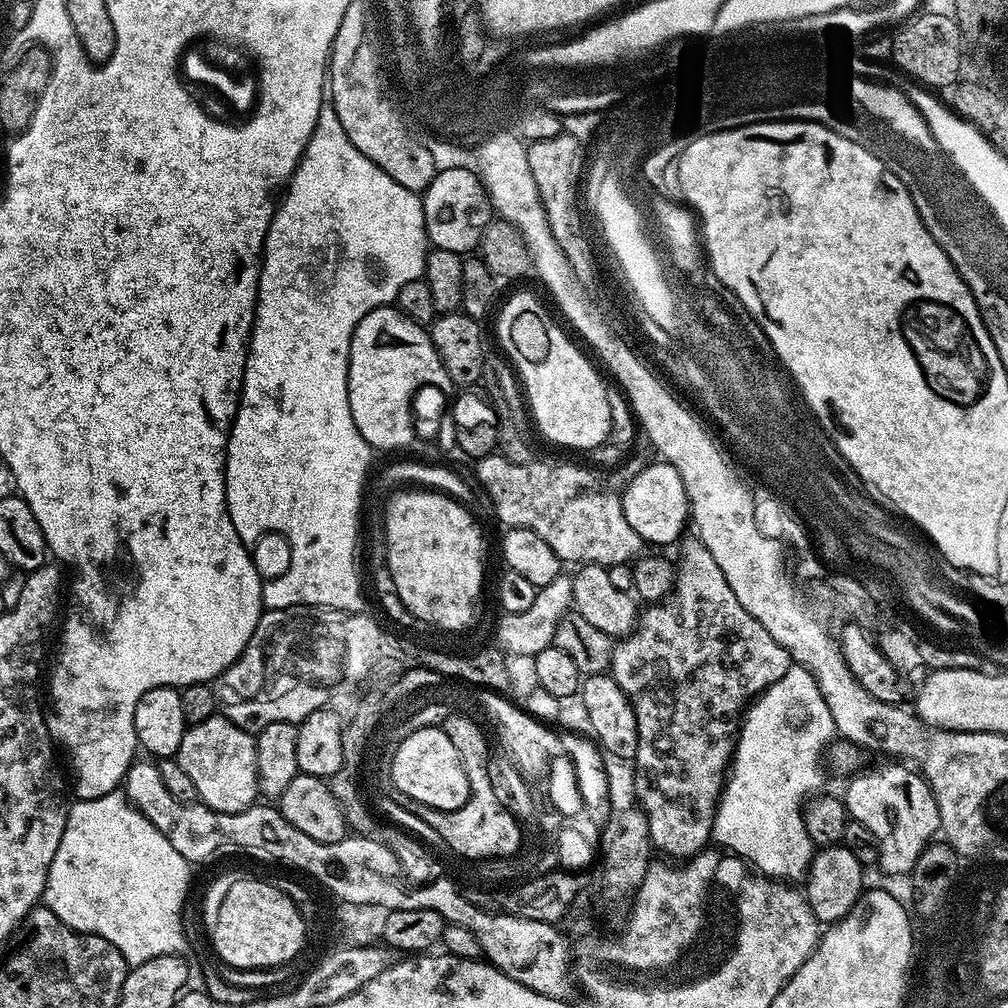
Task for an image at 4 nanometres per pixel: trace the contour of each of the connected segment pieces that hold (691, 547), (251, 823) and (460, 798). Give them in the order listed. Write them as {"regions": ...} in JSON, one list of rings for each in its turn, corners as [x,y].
{"regions":[[[[692,538],[680,552],[680,564],[675,565],[676,585],[672,593],[658,604],[647,605],[639,613],[636,626],[629,636],[617,639],[612,649],[612,666],[610,674],[618,682],[618,686],[628,695],[628,700],[634,710],[634,718],[638,722],[638,750],[636,751],[636,800],[638,806],[646,814],[646,820],[650,822],[650,838],[653,849],[660,852],[661,857],[671,858],[676,862],[683,862],[709,847],[712,840],[712,827],[714,826],[714,814],[720,801],[720,791],[724,788],[726,773],[732,759],[732,749],[736,746],[736,734],[740,727],[742,713],[748,705],[765,692],[770,685],[778,682],[782,674],[786,674],[788,668],[793,667],[794,661],[766,630],[762,630],[762,622],[750,618],[746,610],[742,610],[742,602],[734,598],[734,590],[730,590],[726,578],[722,578],[722,570],[718,570],[718,562],[710,558],[710,550],[706,550],[699,540]]],[[[148,758],[137,759],[128,767],[128,773],[122,781],[122,791],[143,816],[150,818],[150,822],[154,822],[154,826],[158,826],[158,830],[162,830],[162,834],[170,838],[170,846],[174,846],[174,850],[178,850],[178,854],[182,854],[182,858],[186,858],[189,865],[204,864],[211,856],[228,856],[231,852],[245,852],[248,856],[261,856],[264,860],[281,860],[282,863],[313,876],[326,891],[337,896],[337,901],[361,906],[375,905],[380,910],[434,910],[444,919],[445,924],[466,926],[466,930],[470,930],[470,934],[478,938],[481,955],[487,963],[492,964],[502,974],[514,978],[514,982],[522,982],[522,986],[538,994],[546,994],[546,998],[558,998],[568,1002],[571,1001],[571,996],[578,992],[578,984],[574,979],[574,952],[556,924],[474,905],[467,894],[456,889],[454,881],[447,880],[444,876],[430,881],[429,884],[411,884],[404,873],[402,860],[380,842],[372,842],[355,834],[343,836],[338,842],[318,842],[310,838],[310,834],[302,834],[298,826],[290,826],[279,807],[272,805],[271,808],[268,805],[271,803],[268,802],[257,802],[251,808],[234,814],[209,811],[203,806],[189,806],[183,800],[175,800],[170,790],[166,790],[162,783],[159,763]]],[[[423,726],[410,734],[397,748],[393,758],[394,786],[415,801],[424,802],[429,810],[453,812],[468,800],[470,786],[462,758],[448,733],[440,726]]]]}

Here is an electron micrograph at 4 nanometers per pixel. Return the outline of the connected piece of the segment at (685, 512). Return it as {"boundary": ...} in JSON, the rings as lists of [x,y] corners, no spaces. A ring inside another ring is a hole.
{"boundary":[[[649,462],[645,468],[622,488],[622,510],[630,526],[649,545],[672,544],[684,532],[689,523],[690,511],[684,502],[686,486],[672,464]]]}

